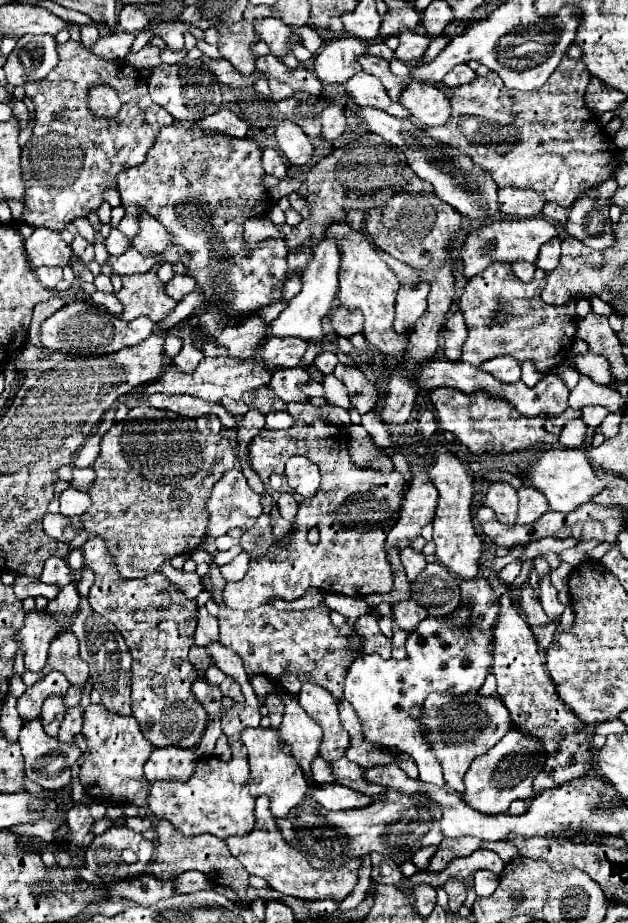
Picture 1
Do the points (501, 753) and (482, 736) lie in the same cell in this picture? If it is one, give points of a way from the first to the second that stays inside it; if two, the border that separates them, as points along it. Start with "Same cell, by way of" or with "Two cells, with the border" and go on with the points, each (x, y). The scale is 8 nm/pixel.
Two cells, with the border (462, 794), (466, 791), (463, 779), (469, 770), (470, 764), (478, 756), (484, 755), (490, 748), (497, 745), (510, 731), (512, 724)

